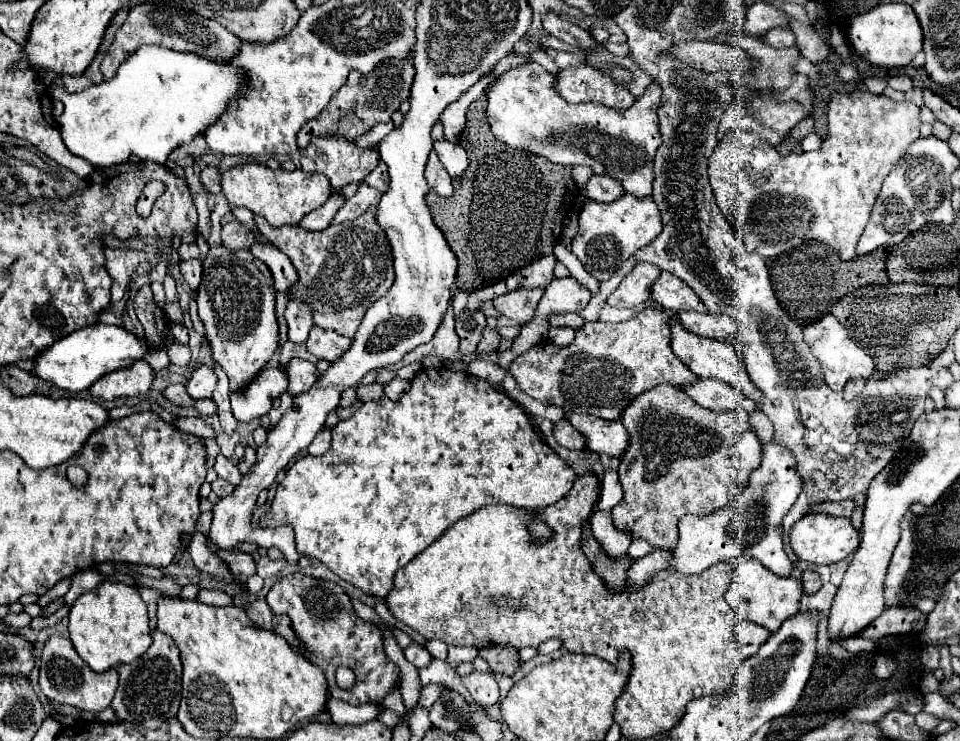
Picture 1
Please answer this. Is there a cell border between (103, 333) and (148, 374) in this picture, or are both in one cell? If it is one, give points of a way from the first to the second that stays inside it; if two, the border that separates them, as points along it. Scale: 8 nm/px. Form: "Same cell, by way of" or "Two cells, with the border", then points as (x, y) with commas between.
Two cells, with the border (97, 381), (101, 377), (105, 377), (106, 374), (114, 373), (116, 370), (130, 369), (134, 365), (134, 362), (144, 359)

